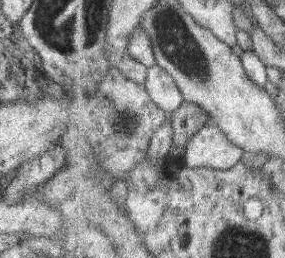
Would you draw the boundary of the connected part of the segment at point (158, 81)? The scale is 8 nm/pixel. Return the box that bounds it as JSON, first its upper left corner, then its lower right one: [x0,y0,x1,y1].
[145,65,187,113]

